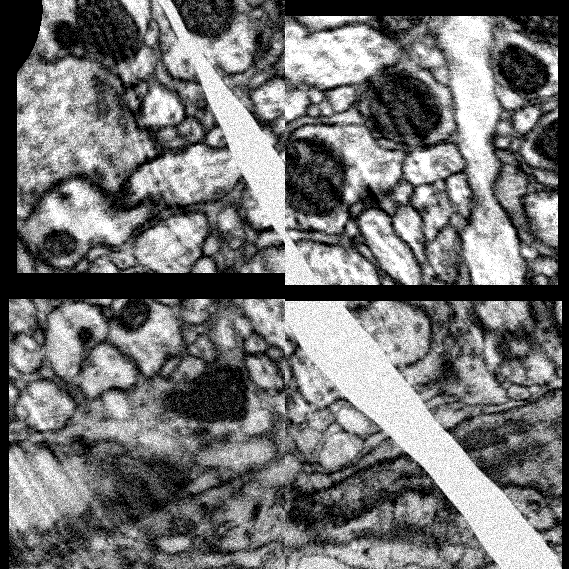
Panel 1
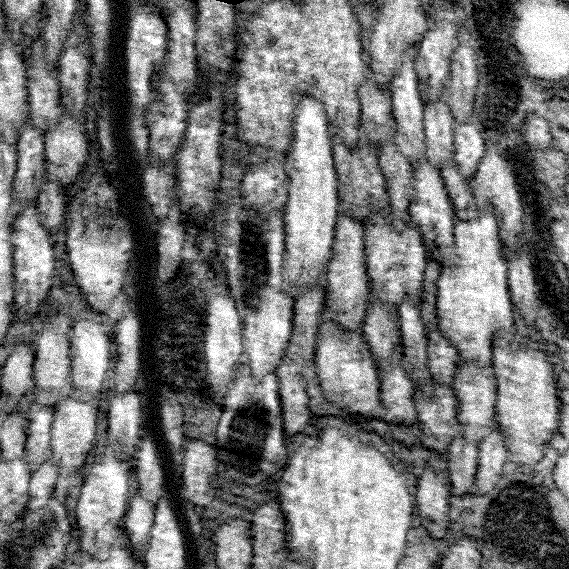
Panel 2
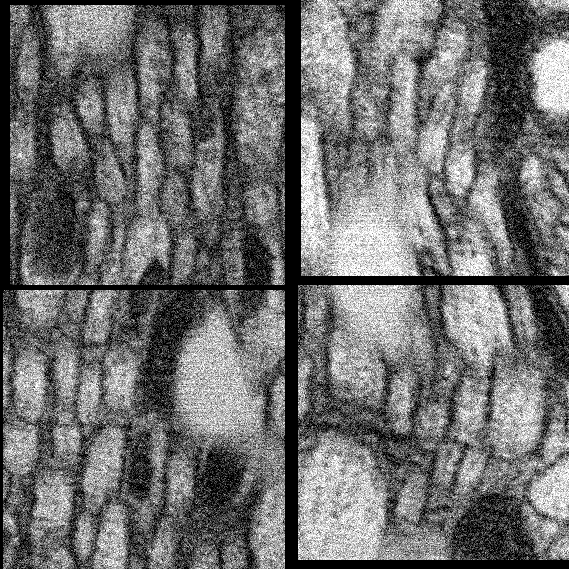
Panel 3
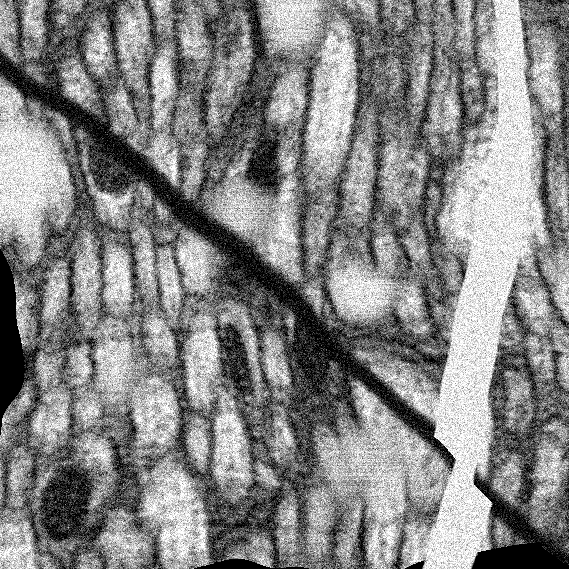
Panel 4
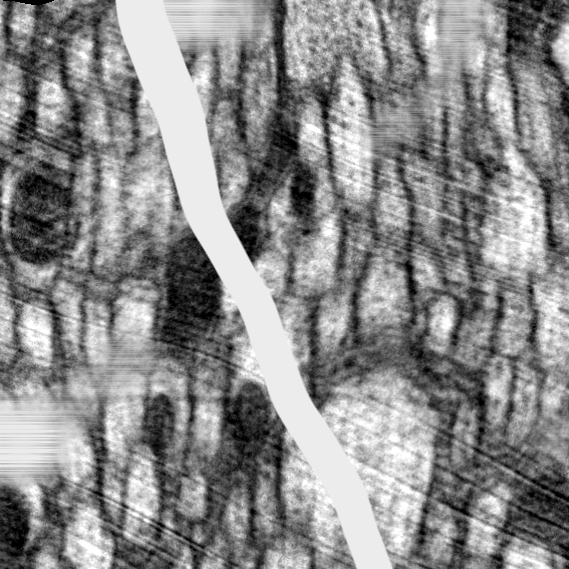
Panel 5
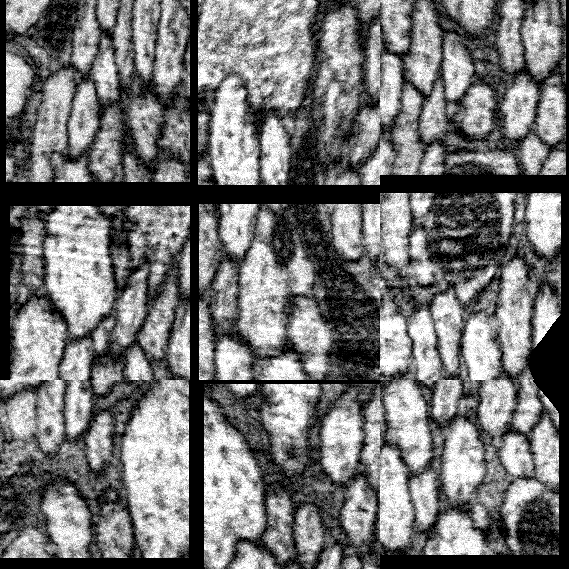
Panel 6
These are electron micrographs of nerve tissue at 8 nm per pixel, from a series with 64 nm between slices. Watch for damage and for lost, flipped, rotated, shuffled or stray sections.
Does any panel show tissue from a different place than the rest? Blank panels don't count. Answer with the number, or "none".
1

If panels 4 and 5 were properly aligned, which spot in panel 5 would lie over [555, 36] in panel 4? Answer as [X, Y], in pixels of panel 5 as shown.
[545, 117]

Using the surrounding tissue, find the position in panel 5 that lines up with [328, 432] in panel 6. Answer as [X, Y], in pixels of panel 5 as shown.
[220, 383]

